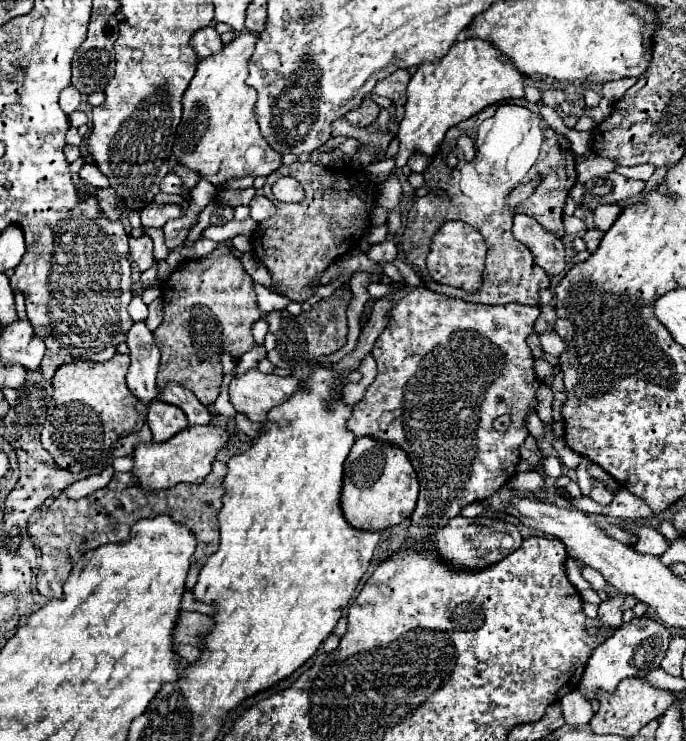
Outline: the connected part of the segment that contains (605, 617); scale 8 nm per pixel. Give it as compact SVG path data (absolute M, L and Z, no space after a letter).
M608 598L598 608L600 628L590 628L590 636L596 636L600 630L616 630L622 624L622 612L636 606L636 598Z

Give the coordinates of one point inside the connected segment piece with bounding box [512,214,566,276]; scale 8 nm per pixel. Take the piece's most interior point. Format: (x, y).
(548, 250)

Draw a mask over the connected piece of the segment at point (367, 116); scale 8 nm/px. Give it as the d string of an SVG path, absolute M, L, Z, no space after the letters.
M364 98L358 108L350 110L350 112L346 114L346 120L348 120L352 126L364 128L364 126L372 124L372 122L376 120L376 116L378 116L378 104L376 104L372 98Z

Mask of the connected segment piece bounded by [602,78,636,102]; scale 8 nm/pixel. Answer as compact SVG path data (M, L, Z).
M622 78L622 80L608 82L608 84L604 84L602 94L604 94L610 102L618 102L618 100L624 96L624 92L626 92L634 82L636 82L636 78Z

